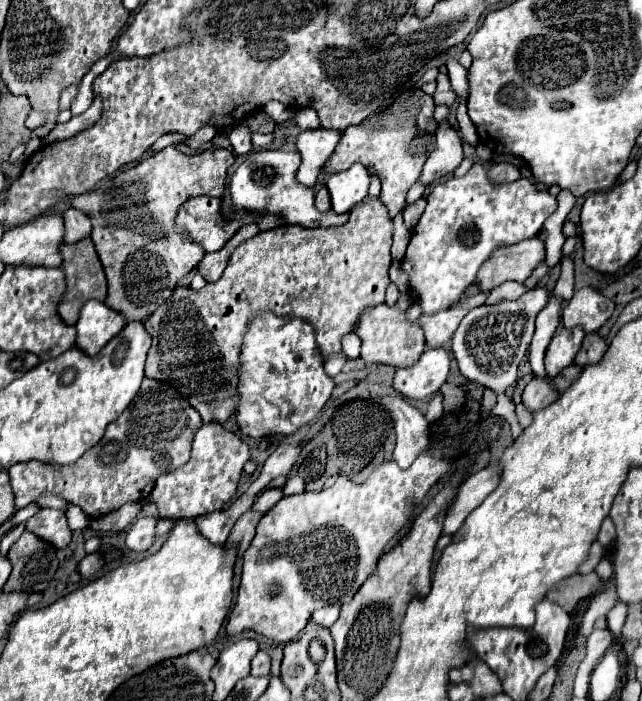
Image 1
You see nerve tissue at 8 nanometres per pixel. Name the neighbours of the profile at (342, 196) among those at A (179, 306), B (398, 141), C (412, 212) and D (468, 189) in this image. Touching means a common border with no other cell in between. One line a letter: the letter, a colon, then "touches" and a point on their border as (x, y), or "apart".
A: touches (356, 204)
B: touches (350, 166)
C: apart
D: apart

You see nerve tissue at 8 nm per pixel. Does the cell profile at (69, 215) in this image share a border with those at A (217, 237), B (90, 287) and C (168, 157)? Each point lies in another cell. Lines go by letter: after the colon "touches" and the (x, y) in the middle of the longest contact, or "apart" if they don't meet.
A: apart
B: touches (77, 241)
C: touches (86, 215)

